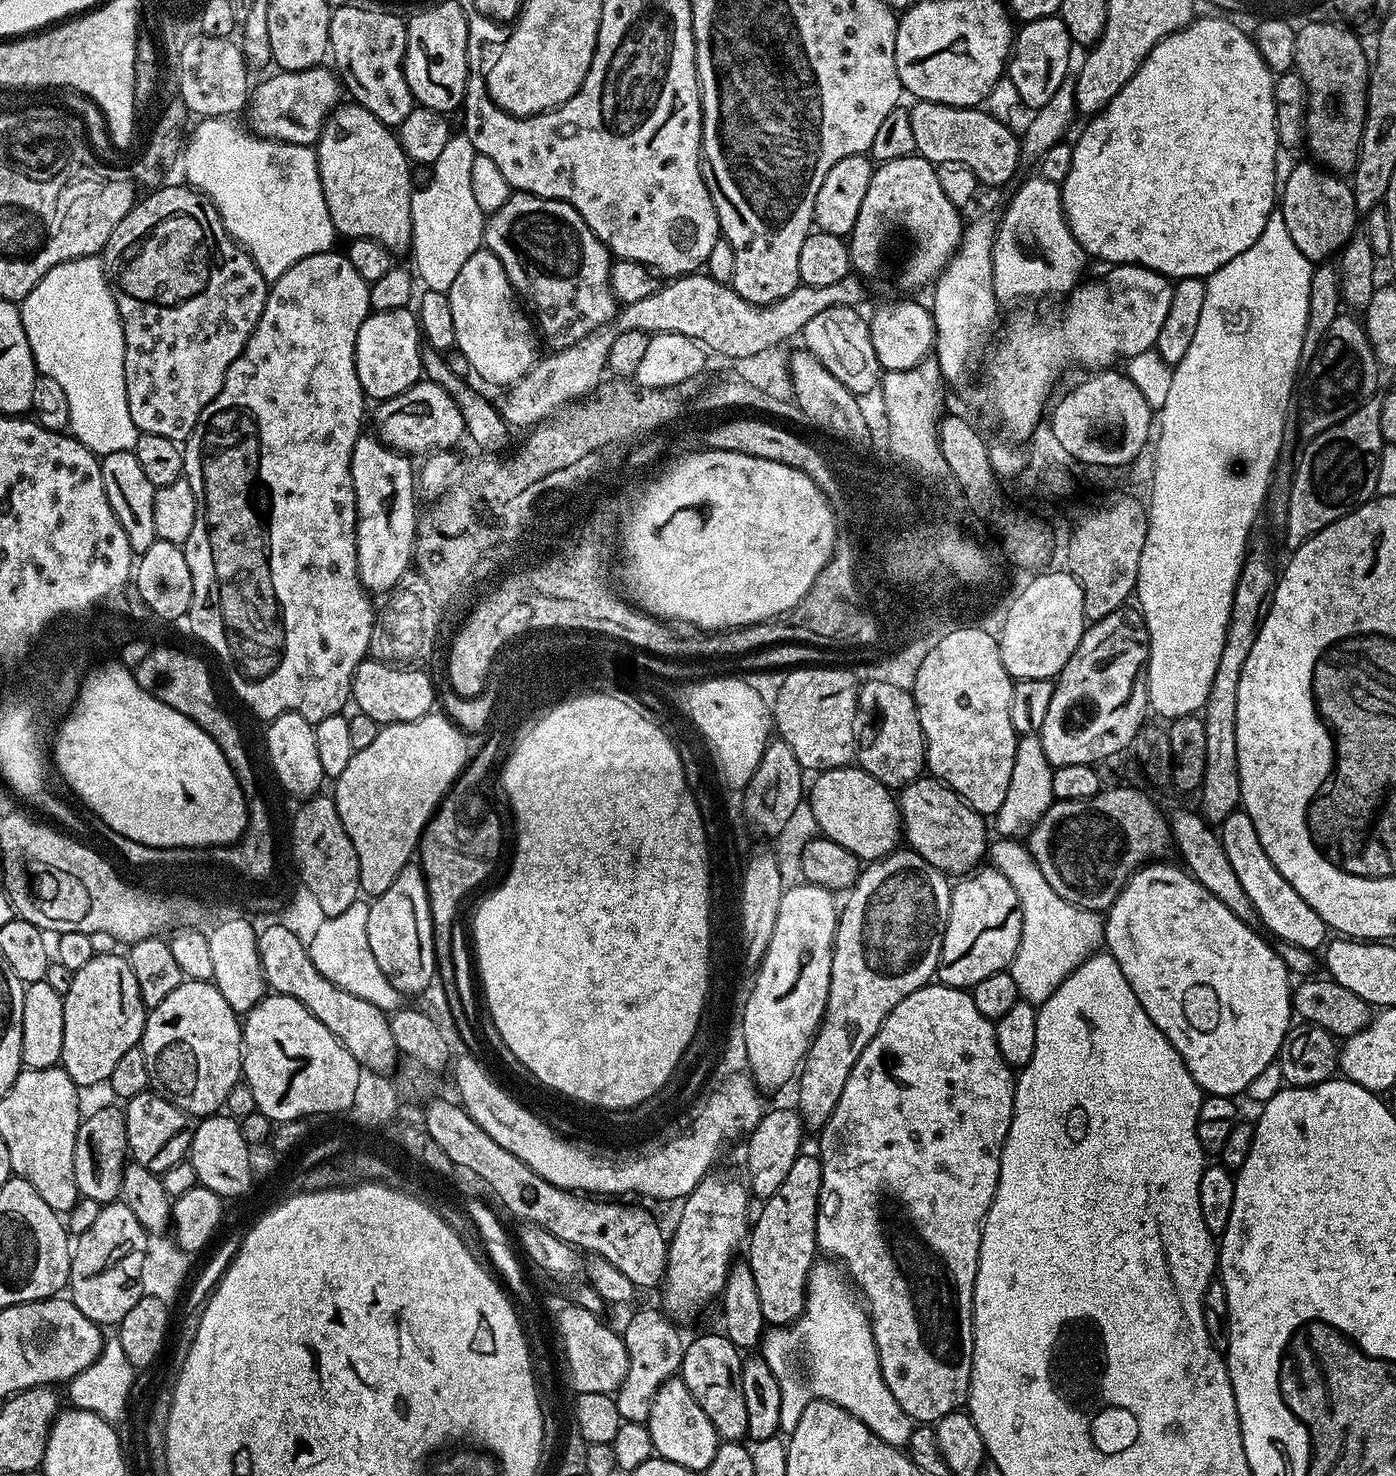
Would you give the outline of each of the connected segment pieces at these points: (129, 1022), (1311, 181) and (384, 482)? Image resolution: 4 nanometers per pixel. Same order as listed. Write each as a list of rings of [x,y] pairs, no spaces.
[[[120,954],[93,955],[86,966],[73,972],[73,982],[64,996],[64,1037],[60,1064],[68,1077],[81,1089],[88,1088],[91,1084],[103,1085],[122,1054],[139,1045],[145,1019],[146,1009],[138,990],[138,978],[134,978],[134,970],[130,970],[127,959]]]
[[[1296,164],[1285,180],[1283,177],[1278,211],[1284,216],[1286,230],[1290,230],[1290,238],[1294,238],[1294,246],[1298,246],[1300,253],[1307,260],[1324,262],[1329,259],[1327,256],[1336,256],[1352,239],[1357,231],[1358,209],[1347,179],[1312,164]]]
[[[362,434],[354,446],[352,455],[352,481],[356,495],[356,557],[360,567],[360,581],[369,593],[391,593],[405,579],[414,560],[416,546],[416,496],[418,497],[418,476],[405,453],[385,443],[379,435]]]

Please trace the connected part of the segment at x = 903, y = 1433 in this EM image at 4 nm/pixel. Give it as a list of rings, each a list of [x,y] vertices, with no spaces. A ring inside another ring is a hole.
[[[813,1263],[812,1272],[808,1275],[808,1307],[804,1315],[792,1327],[780,1326],[765,1331],[759,1346],[762,1358],[780,1383],[780,1432],[792,1433],[794,1426],[798,1426],[798,1418],[802,1418],[802,1410],[806,1410],[809,1400],[815,1398],[834,1402],[834,1406],[844,1406],[875,1436],[882,1438],[882,1442],[903,1449],[911,1445],[914,1421],[896,1405],[894,1394],[890,1394],[890,1386],[886,1386],[882,1378],[878,1350],[871,1340],[872,1326],[865,1305],[858,1299],[839,1267],[820,1263]],[[800,1348],[804,1351],[805,1366],[812,1371],[808,1376],[808,1388],[804,1388],[800,1381],[796,1362]]]

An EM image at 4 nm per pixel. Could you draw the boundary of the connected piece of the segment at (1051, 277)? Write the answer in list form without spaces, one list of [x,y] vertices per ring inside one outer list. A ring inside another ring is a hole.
[[[1030,178],[1000,216],[992,254],[993,286],[999,305],[1046,294],[1064,296],[1077,285],[1077,275],[1088,262],[1088,255],[1069,229],[1060,189],[1046,178]]]

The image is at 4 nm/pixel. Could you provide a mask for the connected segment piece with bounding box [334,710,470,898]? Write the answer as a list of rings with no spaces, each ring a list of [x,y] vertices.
[[[433,710],[417,720],[383,725],[373,744],[356,750],[350,766],[335,777],[334,799],[358,854],[361,893],[381,896],[413,859],[428,819],[470,759],[467,739],[448,716]]]

